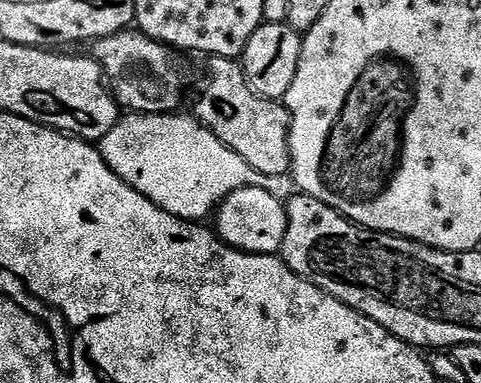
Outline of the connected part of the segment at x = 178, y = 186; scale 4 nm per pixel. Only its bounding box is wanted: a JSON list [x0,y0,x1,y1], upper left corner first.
[97,114,296,222]

